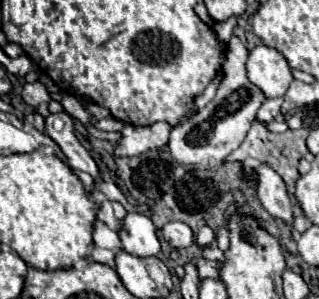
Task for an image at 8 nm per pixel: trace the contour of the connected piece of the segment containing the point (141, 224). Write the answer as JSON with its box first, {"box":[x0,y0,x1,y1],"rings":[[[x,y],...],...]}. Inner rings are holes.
{"box":[118,212,160,256],"rings":[[[128,212],[122,218],[122,228],[118,230],[122,248],[136,256],[158,256],[160,242],[156,238],[156,228],[152,220],[140,212]]]}

